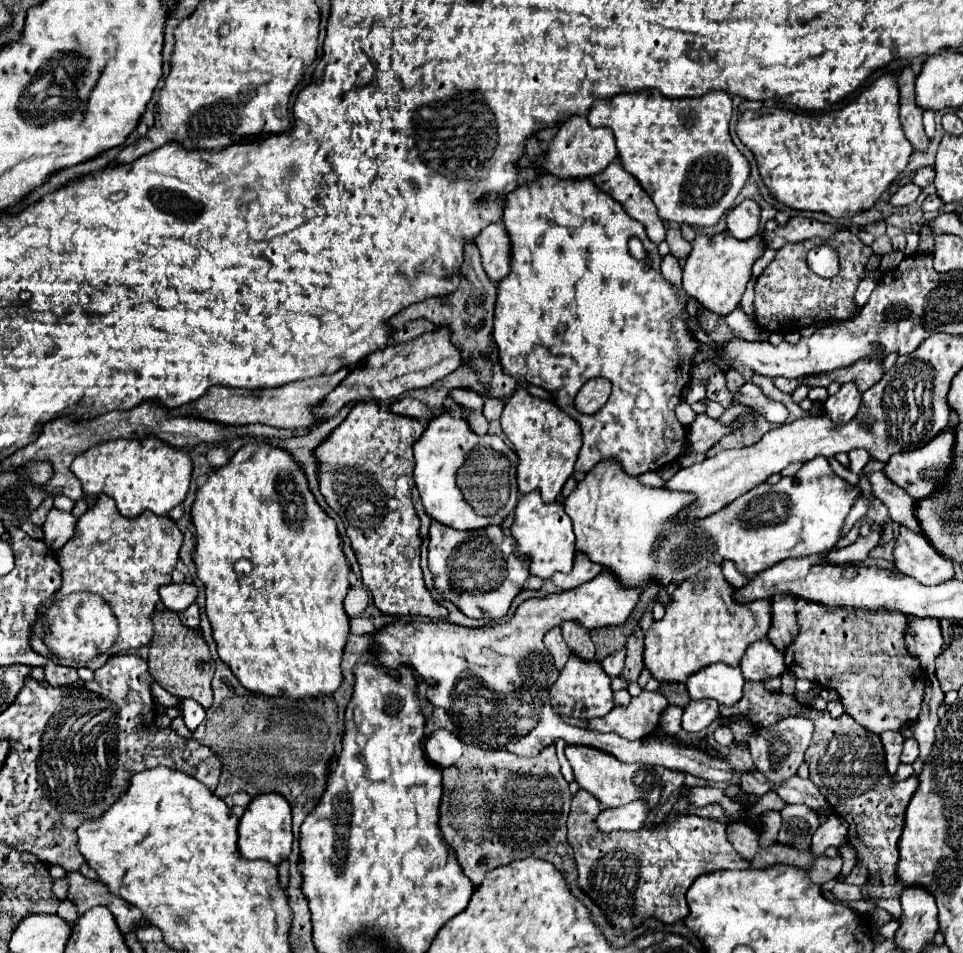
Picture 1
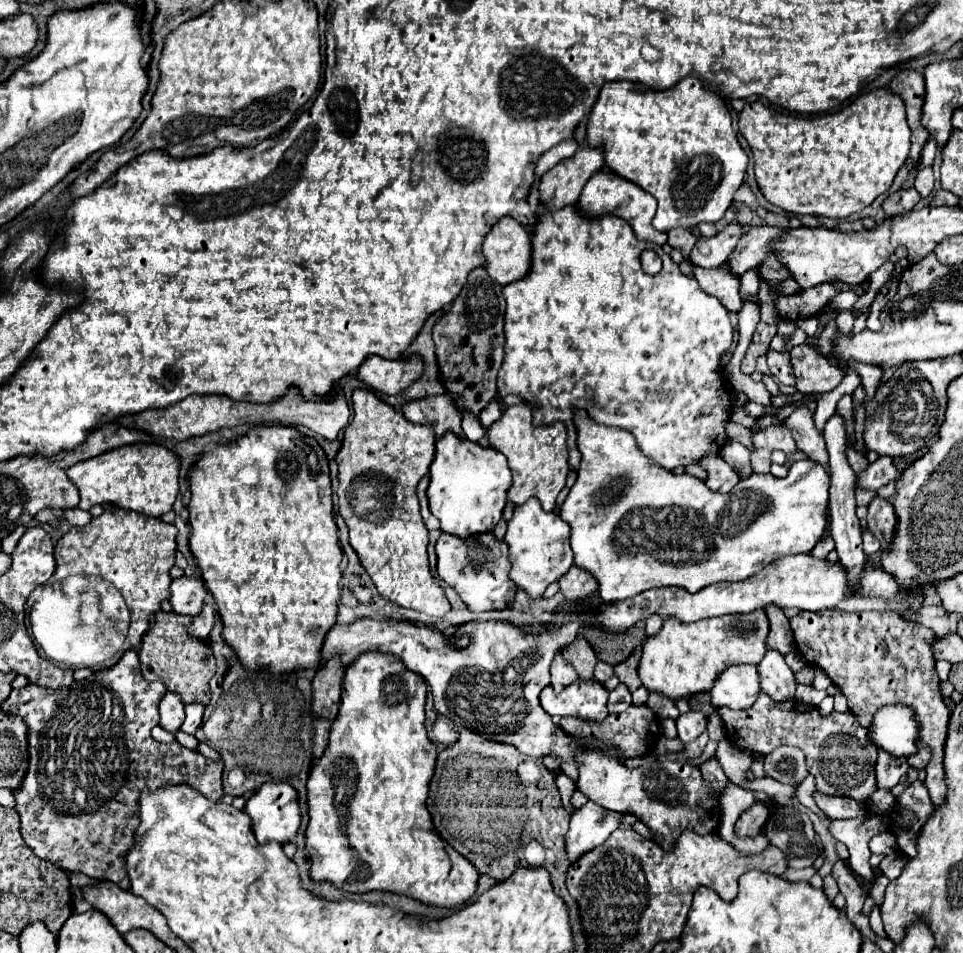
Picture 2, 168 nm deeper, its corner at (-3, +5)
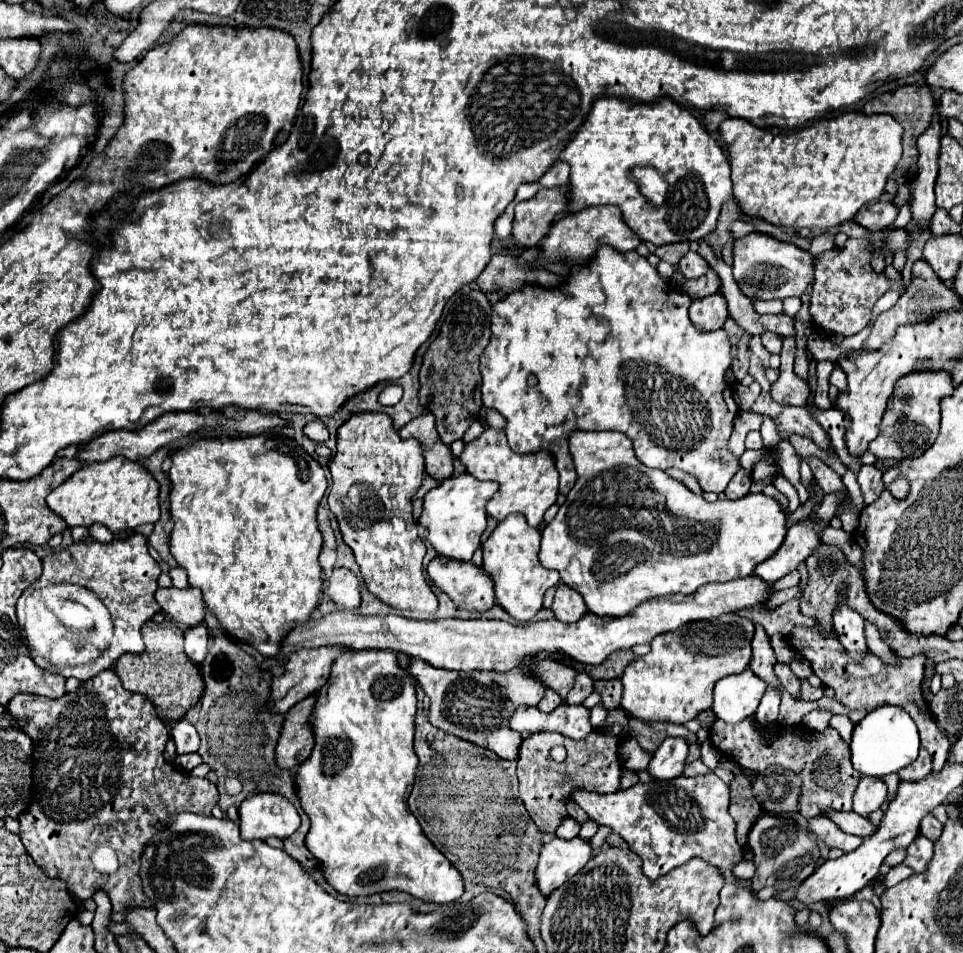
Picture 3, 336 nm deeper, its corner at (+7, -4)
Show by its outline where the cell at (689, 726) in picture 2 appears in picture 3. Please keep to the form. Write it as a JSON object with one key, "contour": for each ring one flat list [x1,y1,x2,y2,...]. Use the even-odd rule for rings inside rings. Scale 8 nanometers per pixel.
{"contour":[[667,737,655,751,647,771,657,781,671,781,683,775,687,765,689,745,681,737]]}

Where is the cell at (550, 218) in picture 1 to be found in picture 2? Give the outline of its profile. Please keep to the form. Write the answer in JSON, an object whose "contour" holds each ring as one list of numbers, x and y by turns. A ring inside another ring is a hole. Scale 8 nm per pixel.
{"contour":[[539,204,537,222,533,224,533,234,531,234,531,270,525,278,507,284,503,288,503,298,507,302,507,310,505,310,505,342,507,344,505,344,505,358,497,376,497,392,499,396,517,394,525,402,529,402,535,408,533,424,551,424,551,422,567,424,569,466,573,470,577,470,581,462,581,452,577,450,577,428,573,426,573,416,575,416,575,410,579,408,585,408,589,418,597,424,607,424,607,426,615,426,631,432,637,442,637,448,651,462,667,470,695,464,701,456,717,454,719,448,725,444,727,436,723,430,723,422,729,418,731,402,729,402,729,388,725,384,727,380,721,374,721,356,729,350,733,342,733,326,729,322,729,312,723,308,723,304,717,298,705,294,695,280,689,280,687,276,683,276,679,272,679,266,671,260,669,254,663,252,659,244,635,240,635,232,627,228,625,220,619,220,617,216,599,216,599,220,587,220,587,216,579,212,577,204,573,204,571,208,559,208,559,212,547,212,547,208],[645,248,655,250,663,260,663,270,655,276,649,276,641,270,639,256]]}

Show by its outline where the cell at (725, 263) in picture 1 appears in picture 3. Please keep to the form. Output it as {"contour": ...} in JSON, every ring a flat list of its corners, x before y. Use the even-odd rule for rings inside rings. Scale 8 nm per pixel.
{"contour":[[715,293,715,295,693,301,689,307,689,317,691,317,693,325,697,325,697,329,701,329,703,333,721,329,725,319,729,317,725,297]]}

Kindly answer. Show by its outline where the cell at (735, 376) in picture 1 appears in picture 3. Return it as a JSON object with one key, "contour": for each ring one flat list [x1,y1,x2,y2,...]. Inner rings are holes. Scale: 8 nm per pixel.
{"contour":[[745,333,745,337,741,339,741,343,739,343,739,347,737,347,737,355,735,355,735,359,733,359,733,365,731,365,737,381,741,381,741,379,747,375,747,369,749,369,749,347,747,347,749,337,751,337,751,335]]}

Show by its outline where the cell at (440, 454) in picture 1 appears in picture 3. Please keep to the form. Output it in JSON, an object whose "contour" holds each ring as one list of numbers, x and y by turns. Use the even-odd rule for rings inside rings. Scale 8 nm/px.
{"contour":[[469,473,459,477,451,477,439,483,439,487,431,489,425,495,425,507,421,513,421,525,427,527,427,539,435,547,441,557,449,557,455,561,471,561,473,553,481,545,481,533,485,529,485,503,497,491,497,483,493,481,477,481]]}

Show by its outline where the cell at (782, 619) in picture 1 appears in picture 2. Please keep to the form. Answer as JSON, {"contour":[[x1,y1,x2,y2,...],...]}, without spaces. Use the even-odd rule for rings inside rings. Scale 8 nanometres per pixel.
{"contour":[[765,608,765,612,771,622,771,630,767,636,767,648,779,650,781,654,789,654,795,648,789,618,783,614,781,608]]}

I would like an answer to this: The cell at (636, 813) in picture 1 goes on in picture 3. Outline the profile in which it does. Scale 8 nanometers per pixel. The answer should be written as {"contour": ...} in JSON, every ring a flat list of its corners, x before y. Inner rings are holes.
{"contour":[[579,837,565,841,553,839,541,849,539,865,535,869,535,885,547,897,569,881,591,859,591,845]]}

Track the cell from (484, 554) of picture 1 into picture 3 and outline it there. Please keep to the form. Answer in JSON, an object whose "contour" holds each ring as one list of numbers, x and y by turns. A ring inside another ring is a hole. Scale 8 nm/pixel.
{"contour":[[435,557,429,563,427,573,431,581,461,609,481,613,495,603,491,577,485,575,483,569,477,569,473,563,459,563,447,557]]}

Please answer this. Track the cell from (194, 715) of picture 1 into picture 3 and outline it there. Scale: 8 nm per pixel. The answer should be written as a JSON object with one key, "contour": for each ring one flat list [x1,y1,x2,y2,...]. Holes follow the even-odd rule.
{"contour":[[181,719,173,725,173,733,171,733,173,741,175,741,175,749,177,749,177,755,181,753,195,753,199,749,199,735,195,731,195,727]]}

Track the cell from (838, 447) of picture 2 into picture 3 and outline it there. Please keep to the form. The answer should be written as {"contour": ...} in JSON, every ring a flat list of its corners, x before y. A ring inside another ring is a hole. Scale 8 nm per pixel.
{"contour":[[839,605,839,609,833,615,833,625,837,639,841,641,843,649,847,649,849,657,855,661,861,661,865,657,867,641,865,641,865,621,859,617,857,611,849,609,847,605]]}

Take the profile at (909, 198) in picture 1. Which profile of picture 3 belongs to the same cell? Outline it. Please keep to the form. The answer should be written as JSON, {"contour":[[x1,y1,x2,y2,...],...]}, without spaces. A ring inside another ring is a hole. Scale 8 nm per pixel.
{"contour":[[869,203,865,205,865,209,861,209,861,213,857,213,855,223,859,223,861,227,869,229,869,231,877,231,877,229,885,229,889,227,895,217,897,217,897,207,893,203]]}

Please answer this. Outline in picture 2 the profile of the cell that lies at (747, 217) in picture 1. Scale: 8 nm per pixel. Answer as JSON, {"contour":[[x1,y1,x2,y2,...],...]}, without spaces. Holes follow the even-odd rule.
{"contour":[[733,220,717,236,699,238,689,258,693,264,703,268,721,266,729,258,729,254,735,250,741,236,743,236,743,224,739,220]]}

